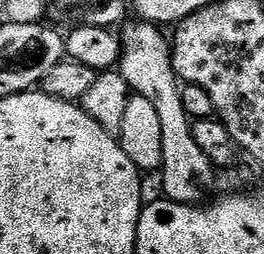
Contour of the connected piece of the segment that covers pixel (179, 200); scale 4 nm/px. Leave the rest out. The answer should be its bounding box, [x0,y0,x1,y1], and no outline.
[119,19,218,205]

